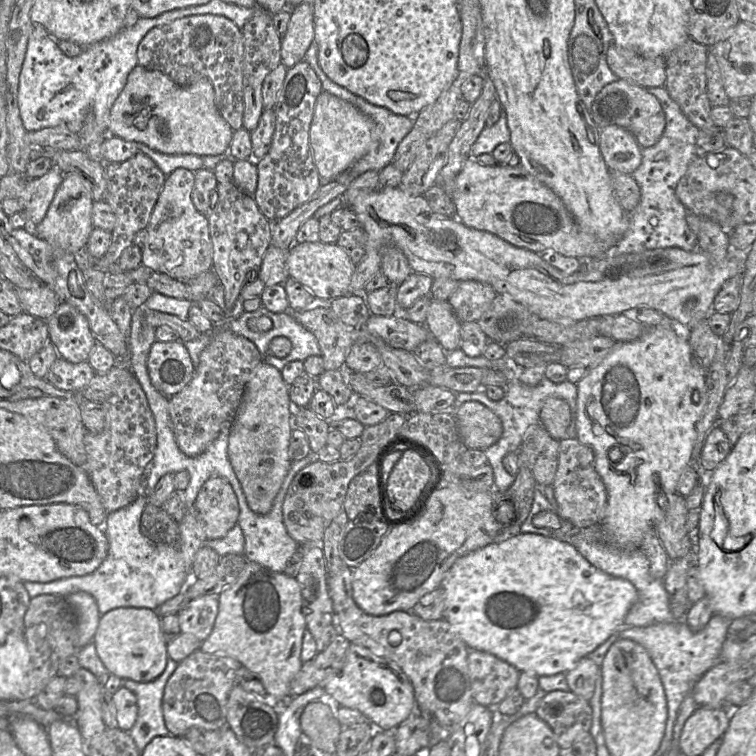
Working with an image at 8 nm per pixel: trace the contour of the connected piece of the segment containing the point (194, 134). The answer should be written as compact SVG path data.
M139 64L130 72L124 89L114 102L108 124L108 135L140 142L166 154L228 155L233 132L216 106L215 91L207 77L201 77L191 85L179 85L166 74Z

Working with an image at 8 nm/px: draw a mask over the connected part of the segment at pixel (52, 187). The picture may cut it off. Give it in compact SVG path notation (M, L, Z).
M52 167L39 178L10 172L1 179L3 194L22 201L30 228L37 226L47 214L64 173Z

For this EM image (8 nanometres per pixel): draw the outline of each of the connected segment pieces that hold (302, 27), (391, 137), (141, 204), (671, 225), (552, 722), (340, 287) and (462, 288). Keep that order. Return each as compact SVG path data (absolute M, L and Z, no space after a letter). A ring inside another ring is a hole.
M312 1L290 7L291 18L286 33L281 37L281 63L288 69L304 60L315 40L314 10Z
M314 69L315 73L319 77L322 83L322 89L330 94L333 94L345 101L350 102L354 106L356 106L362 113L369 116L376 124L379 129L379 143L378 145L371 150L368 154L362 157L360 160L355 162L353 166L348 168L342 174L340 174L336 179L333 181L337 182L351 182L357 176L369 171L375 170L380 171L381 169L385 168L388 164L392 163L396 150L401 143L401 141L405 138L405 136L412 130L414 126L414 117L407 117L404 115L398 115L390 111L385 107L381 107L378 105L373 105L361 96L353 94L345 87L338 85L337 83L333 82L324 72L322 69Z
M140 151L122 162L104 162L104 172L104 201L112 207L116 224L108 251L97 260L102 268L116 265L122 252L133 244L137 232L146 228L167 177L149 156Z
M664 86L645 88L659 100L662 106L666 120L665 129L655 145L642 148L642 162L631 174L639 185L640 201L629 213L628 230L612 247L610 254L640 253L645 250L668 247L677 247L685 251L700 250L697 234L686 222L687 209L675 193L678 182L696 156L696 140L700 129L683 114Z
M571 691L547 692L536 714L550 726L560 748L569 747L580 734L590 732L592 725L590 702Z
M294 243L289 249L286 264L289 277L300 282L320 300L331 301L350 293L350 280L356 265L337 243Z
M464 280L459 282L448 301L461 322L478 322L497 295L486 283Z

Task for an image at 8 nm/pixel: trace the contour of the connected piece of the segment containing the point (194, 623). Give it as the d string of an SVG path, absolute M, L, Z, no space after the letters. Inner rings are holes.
M207 595L191 600L177 615L181 633L196 636L201 641L211 633L218 615L218 595Z

